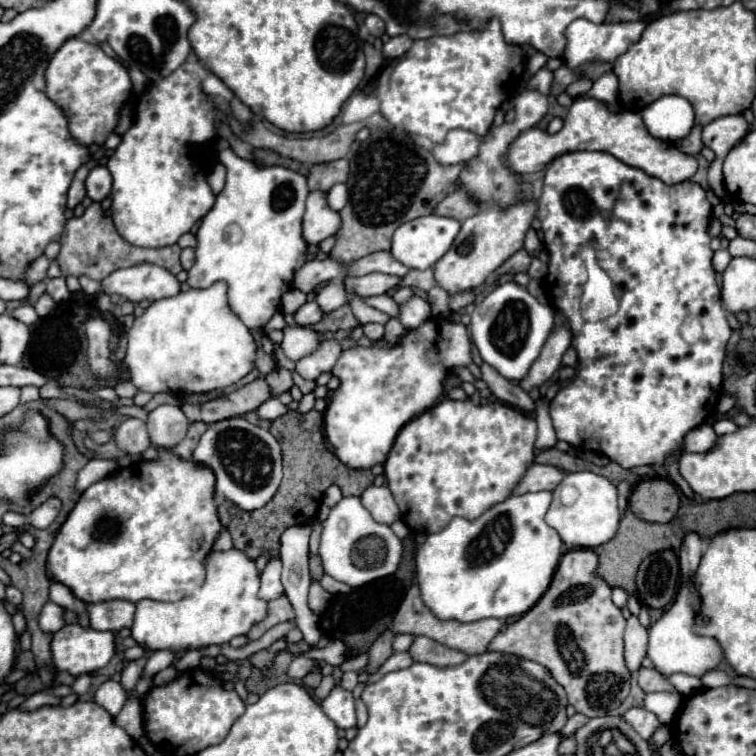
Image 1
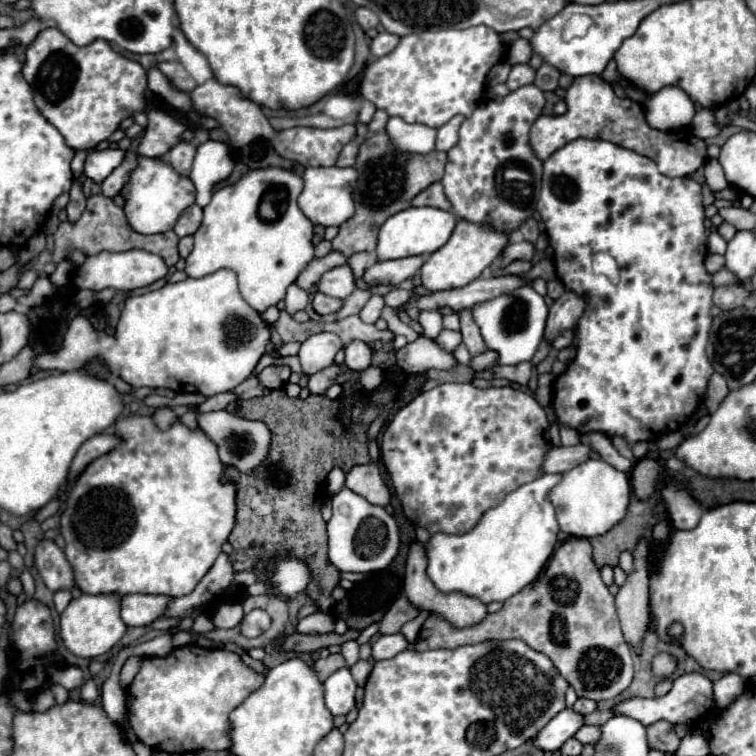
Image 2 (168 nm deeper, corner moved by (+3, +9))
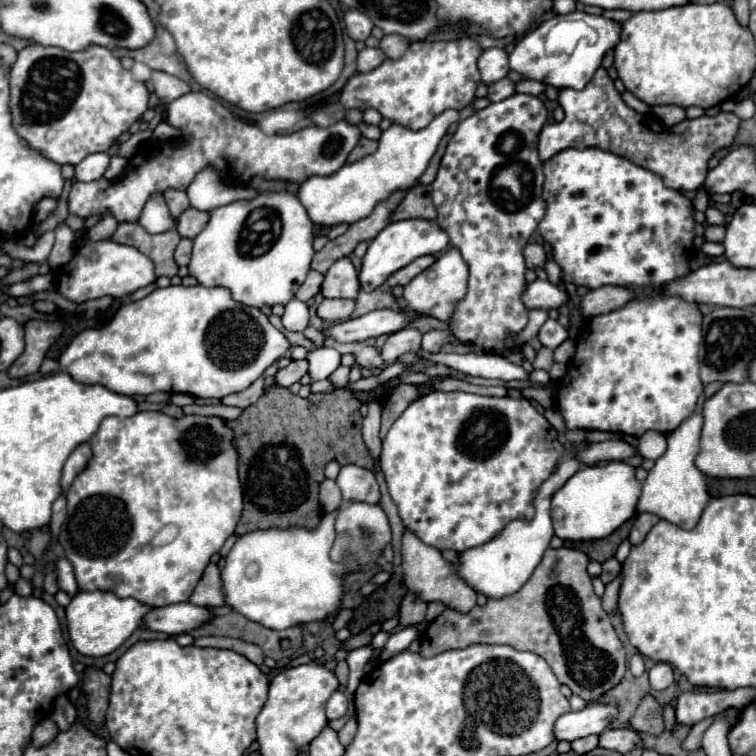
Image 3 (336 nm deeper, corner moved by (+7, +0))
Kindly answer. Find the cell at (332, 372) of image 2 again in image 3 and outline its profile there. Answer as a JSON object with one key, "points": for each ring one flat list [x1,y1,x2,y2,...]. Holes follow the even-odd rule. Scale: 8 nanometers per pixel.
{"points":[[341,365,337,371,331,373,331,381,335,383,335,387,345,387,349,383,349,371,351,371,351,367]]}

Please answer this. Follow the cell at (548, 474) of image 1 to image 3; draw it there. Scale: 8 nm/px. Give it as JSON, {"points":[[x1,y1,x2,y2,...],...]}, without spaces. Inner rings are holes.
{"points":[[605,441,605,443,591,443,587,449,579,453,583,465,595,465,601,461,623,461,639,455,633,445,627,441]]}

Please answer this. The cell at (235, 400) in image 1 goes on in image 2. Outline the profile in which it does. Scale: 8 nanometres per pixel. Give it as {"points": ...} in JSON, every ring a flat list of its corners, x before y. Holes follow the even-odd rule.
{"points":[[269,366,261,374,257,374,257,380,259,380,261,388,277,390,277,388,283,388,287,384,289,374,291,374,291,370,287,366]]}

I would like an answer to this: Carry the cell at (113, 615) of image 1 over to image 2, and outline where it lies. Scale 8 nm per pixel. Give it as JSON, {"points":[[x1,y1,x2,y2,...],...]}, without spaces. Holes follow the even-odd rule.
{"points":[[127,594,121,596,121,620,127,626,147,626,163,614,169,596]]}

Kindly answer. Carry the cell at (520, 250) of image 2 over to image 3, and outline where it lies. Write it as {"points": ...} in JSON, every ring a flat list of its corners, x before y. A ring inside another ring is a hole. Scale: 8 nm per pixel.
{"points":[[529,243,525,247,525,263,529,269,537,269,537,267,543,267,547,263,547,255,545,255,545,249,539,245,539,243]]}

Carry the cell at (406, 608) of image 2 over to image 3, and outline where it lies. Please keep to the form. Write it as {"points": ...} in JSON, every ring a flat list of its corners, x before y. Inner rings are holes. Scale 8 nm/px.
{"points":[[407,593,405,599,401,601,401,609,399,609,399,617,401,617,401,625,415,625,425,621,425,613,427,613,427,603,419,599,417,593]]}

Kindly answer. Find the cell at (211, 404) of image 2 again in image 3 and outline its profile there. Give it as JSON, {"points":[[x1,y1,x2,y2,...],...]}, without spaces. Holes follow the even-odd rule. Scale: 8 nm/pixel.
{"points":[[259,377,253,385,249,385,247,389,243,389,241,393,227,395,227,397,223,399,223,403,225,403,225,405,235,405,235,407,245,409,245,407,253,405,253,403,263,395,263,391,265,391,265,377]]}

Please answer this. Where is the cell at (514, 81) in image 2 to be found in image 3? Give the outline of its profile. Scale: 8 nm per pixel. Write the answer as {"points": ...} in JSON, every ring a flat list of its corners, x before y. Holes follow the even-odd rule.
{"points":[[507,77,501,79,501,81,497,81,497,83,491,83,487,87,487,99,489,101,503,101,503,99,511,97,513,93,515,93,515,83,509,81]]}

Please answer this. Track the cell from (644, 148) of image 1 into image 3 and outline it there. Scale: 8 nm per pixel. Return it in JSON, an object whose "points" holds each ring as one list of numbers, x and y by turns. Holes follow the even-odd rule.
{"points":[[599,67,585,89,561,89,559,103,565,111,561,123,545,125,539,135,541,161,551,159,555,153,575,147,599,147,629,159,631,163,653,171,663,179,669,189,695,191,703,185,707,175,707,163,717,149,729,147,737,135,741,119,735,113,719,111,717,115,703,115,697,119,685,119,673,127,661,125,653,115,641,115,633,111,615,89,611,77]]}

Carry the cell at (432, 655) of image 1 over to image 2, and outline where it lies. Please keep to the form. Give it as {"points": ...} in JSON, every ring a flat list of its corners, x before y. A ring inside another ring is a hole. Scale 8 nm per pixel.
{"points":[[587,538,565,540,553,552,547,568,533,584,511,596,511,600,505,600,499,612,487,614,477,626,457,630,443,618,431,614,421,628,415,650,453,650,465,644,509,638,519,638,533,650,549,656,579,698,591,698,597,702,611,700,633,680,631,648,621,634,615,598,603,584,599,570,591,560,591,544]]}

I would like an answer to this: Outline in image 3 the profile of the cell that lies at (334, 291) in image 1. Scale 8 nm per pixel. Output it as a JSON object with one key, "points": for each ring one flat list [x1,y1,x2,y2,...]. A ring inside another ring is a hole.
{"points":[[343,257,331,265,331,269,325,275,321,293,327,299,355,299,357,297,359,279,349,257]]}

